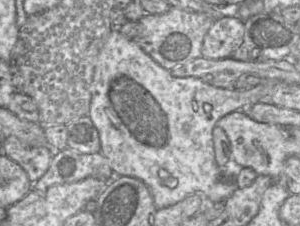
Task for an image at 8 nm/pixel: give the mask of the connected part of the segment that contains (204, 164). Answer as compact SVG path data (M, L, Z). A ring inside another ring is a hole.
M113 28L97 57L88 115L99 132L100 152L108 159L114 174L134 177L144 182L151 192L156 209L172 206L191 194L205 196L208 203L218 203L228 199L237 185L224 179L217 165L213 128L223 116L266 101L266 97L278 83L283 82L263 79L256 86L238 90L215 87L193 76L174 77L170 70L154 61L133 39L123 36L117 28ZM205 103L211 104L210 113L205 112Z

